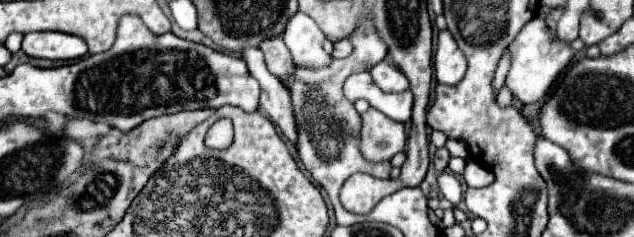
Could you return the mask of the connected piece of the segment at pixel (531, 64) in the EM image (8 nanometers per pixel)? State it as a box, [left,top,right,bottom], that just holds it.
[506,17,574,103]

